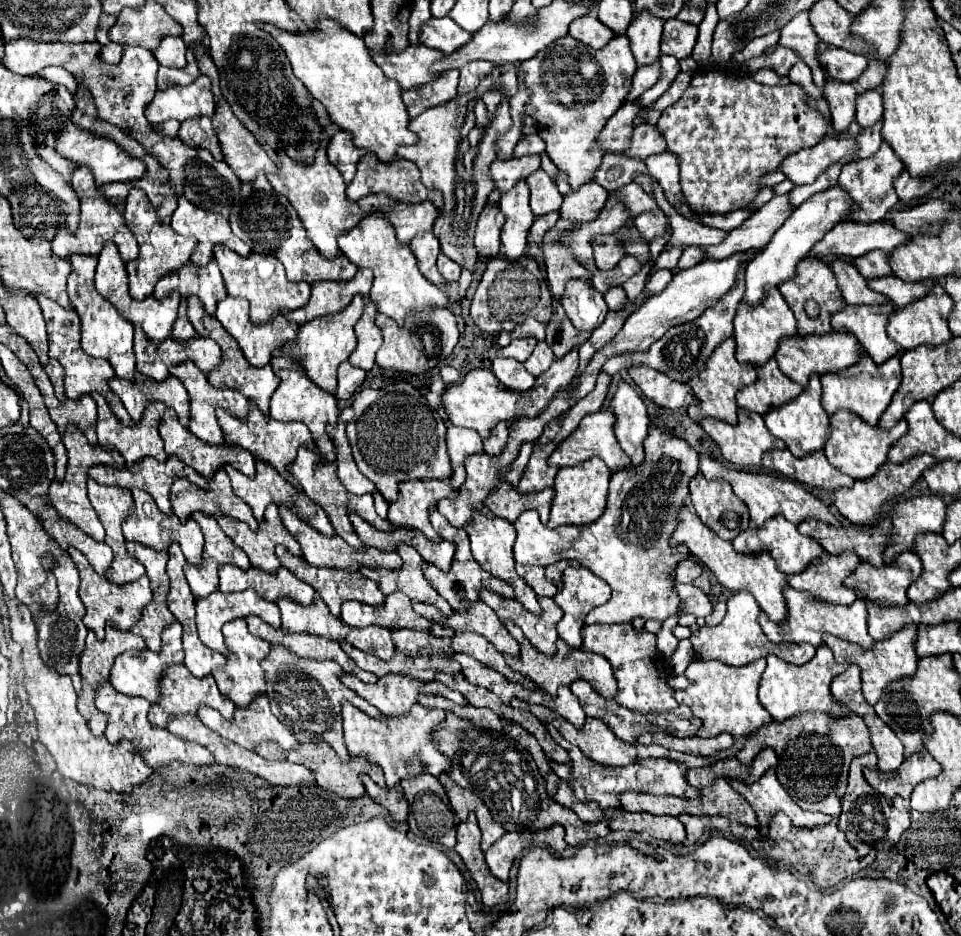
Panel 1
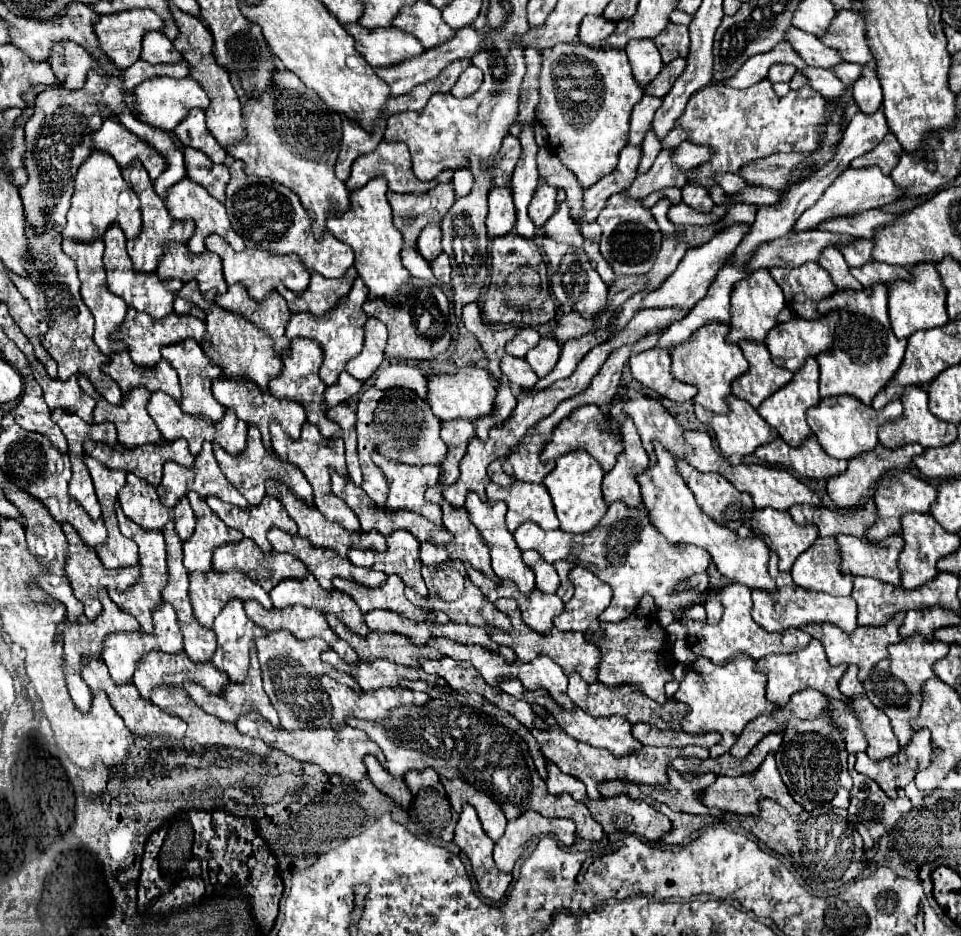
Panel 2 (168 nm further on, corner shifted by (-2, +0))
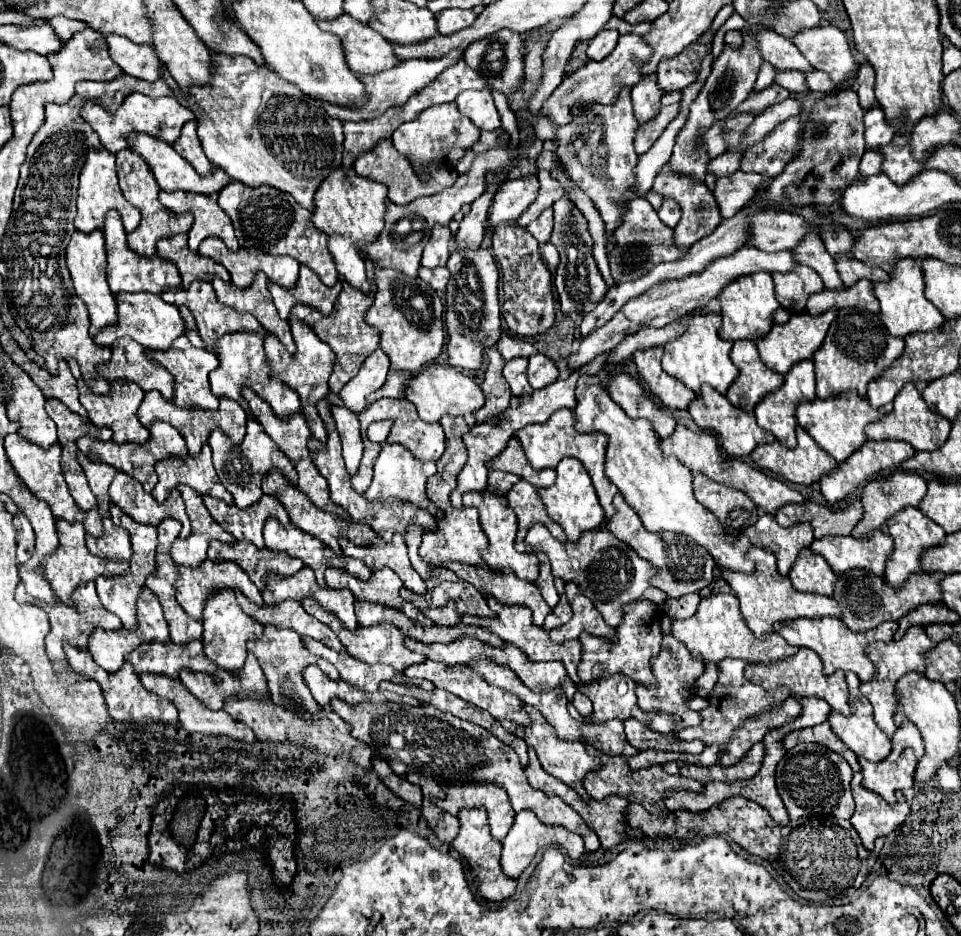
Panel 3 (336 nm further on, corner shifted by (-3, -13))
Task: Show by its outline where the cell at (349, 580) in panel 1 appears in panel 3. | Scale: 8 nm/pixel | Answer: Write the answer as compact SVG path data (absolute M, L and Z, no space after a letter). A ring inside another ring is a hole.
M269 519L269 521L265 523L265 527L263 527L263 535L265 535L265 547L269 547L269 549L273 549L273 551L289 553L289 555L293 555L293 557L299 557L307 567L311 567L311 569L315 571L315 577L317 577L317 583L319 583L319 585L325 585L323 573L325 573L327 567L345 569L347 573L351 573L351 575L355 575L355 577L359 577L359 579L369 579L369 577L371 577L371 571L369 571L369 567L367 567L363 561L359 561L359 559L355 559L355 557L349 557L349 555L343 555L343 553L331 551L325 543L321 543L321 541L315 539L313 535L307 535L307 533L299 531L295 525L283 527L279 521Z

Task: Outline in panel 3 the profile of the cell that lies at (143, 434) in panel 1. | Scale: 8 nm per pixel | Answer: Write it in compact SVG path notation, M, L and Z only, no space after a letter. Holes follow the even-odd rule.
M67 359L73 377L77 379L77 389L79 389L79 401L87 409L89 419L97 427L109 427L113 431L113 441L115 443L145 443L149 439L149 431L139 423L137 419L137 407L143 401L143 389L137 383L127 383L127 381L111 381L111 391L107 395L95 395L85 387L85 381L81 377L79 365L75 359Z

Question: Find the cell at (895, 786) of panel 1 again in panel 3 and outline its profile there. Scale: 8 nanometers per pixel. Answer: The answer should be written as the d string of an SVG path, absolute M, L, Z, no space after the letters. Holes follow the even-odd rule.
M903 719L903 723L897 727L891 743L893 743L893 749L891 749L889 757L879 763L871 763L871 761L859 757L859 765L861 765L861 773L863 773L863 787L867 787L869 791L875 791L883 799L893 797L895 791L903 791L913 785L915 765L919 761L919 755L923 755L923 739L917 731L917 727L907 719Z

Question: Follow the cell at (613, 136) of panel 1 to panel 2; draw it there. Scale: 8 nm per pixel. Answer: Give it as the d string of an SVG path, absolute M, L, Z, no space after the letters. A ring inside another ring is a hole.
M644 94L642 100L634 106L632 116L630 116L630 130L628 130L628 144L630 146L640 146L644 140L644 134L648 126L652 124L654 112L660 108L662 98L654 98Z

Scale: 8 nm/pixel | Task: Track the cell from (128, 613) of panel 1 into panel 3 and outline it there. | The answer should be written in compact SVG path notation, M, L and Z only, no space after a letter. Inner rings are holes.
M55 519L57 525L57 537L59 537L59 547L47 555L47 559L43 559L43 563L39 565L39 571L43 571L43 577L51 583L51 589L57 593L57 597L63 603L73 603L71 601L71 593L85 581L95 581L99 575L125 575L129 571L129 563L115 563L115 559L99 559L95 555L89 553L89 549L85 547L85 531L81 523L67 523L63 519Z

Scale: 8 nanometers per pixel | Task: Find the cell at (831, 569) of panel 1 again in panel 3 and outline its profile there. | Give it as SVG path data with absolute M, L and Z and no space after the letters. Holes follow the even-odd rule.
M803 549L789 571L789 579L797 591L833 597L833 585L837 581L837 575L831 571L831 565L821 555Z

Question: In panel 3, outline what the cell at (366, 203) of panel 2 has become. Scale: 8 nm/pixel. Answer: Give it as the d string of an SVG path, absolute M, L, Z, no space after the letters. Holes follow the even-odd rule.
M341 167L333 171L315 191L315 209L311 213L313 225L327 233L329 253L337 265L337 271L357 289L369 293L369 281L365 275L365 259L359 255L365 245L373 243L383 229L387 187L375 183L373 179L363 179L355 175L355 169L343 171Z

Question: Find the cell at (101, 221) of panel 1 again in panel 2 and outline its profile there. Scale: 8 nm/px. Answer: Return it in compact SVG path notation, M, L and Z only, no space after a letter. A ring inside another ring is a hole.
M92 152L90 158L80 166L76 178L74 178L74 194L72 194L72 208L68 210L68 224L66 228L62 230L62 238L64 240L74 240L74 242L94 242L98 238L104 236L104 232L112 226L112 224L118 224L126 238L128 240L134 240L138 238L140 234L140 224L142 224L142 218L140 218L140 200L138 196L134 194L134 190L126 184L126 180L122 178L120 174L120 168L118 164L114 162L114 158L110 158L108 154L102 154L102 152Z

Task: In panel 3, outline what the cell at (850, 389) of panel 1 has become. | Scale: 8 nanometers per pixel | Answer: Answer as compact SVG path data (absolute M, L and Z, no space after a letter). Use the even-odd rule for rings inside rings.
M857 307L839 309L835 323L831 323L827 339L823 341L823 347L813 357L817 397L827 399L849 389L855 389L861 395L865 395L869 381L881 375L903 353L903 349L905 341L891 337L877 313Z

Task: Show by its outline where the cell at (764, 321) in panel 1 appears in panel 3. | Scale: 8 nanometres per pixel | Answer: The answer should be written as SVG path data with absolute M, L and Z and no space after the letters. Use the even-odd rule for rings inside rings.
M759 271L755 275L749 275L747 279L735 279L735 283L731 283L731 287L725 287L717 295L717 299L721 303L721 317L723 317L719 335L727 341L759 339L767 335L773 325L771 317L779 307L773 291L773 279L771 279L771 273L767 271Z

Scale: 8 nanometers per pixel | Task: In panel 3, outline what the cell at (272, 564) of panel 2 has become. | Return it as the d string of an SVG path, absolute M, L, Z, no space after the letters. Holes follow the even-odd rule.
M211 541L209 543L209 551L207 551L211 561L233 561L239 567L243 567L251 581L263 589L265 587L265 575L267 573L277 573L277 575L295 575L301 567L303 561L295 559L291 555L283 555L277 551L267 551L265 549L257 549L251 543L243 543L243 541L233 541L233 543L219 543L219 541Z

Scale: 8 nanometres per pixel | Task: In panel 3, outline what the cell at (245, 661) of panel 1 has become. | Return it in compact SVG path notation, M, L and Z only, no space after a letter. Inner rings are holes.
M219 589L209 593L203 609L203 627L205 627L203 631L205 655L227 671L239 671L243 667L247 657L247 639L251 635L263 633L263 625L241 611L233 589Z

